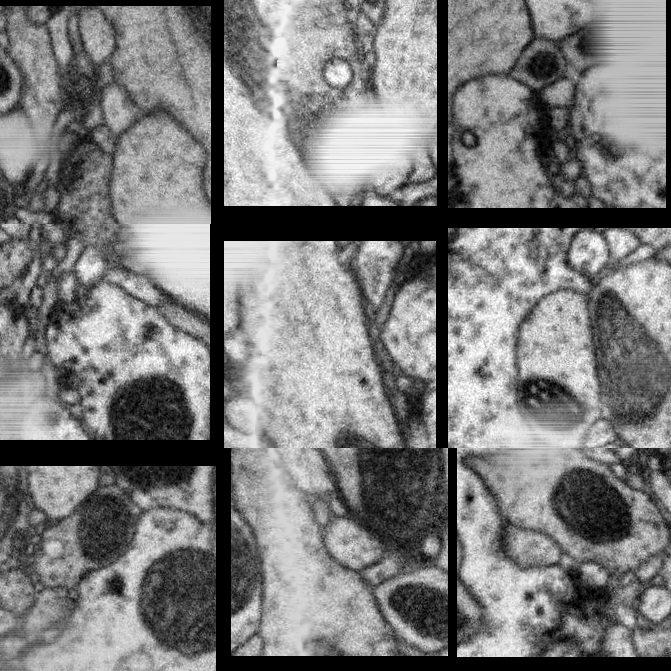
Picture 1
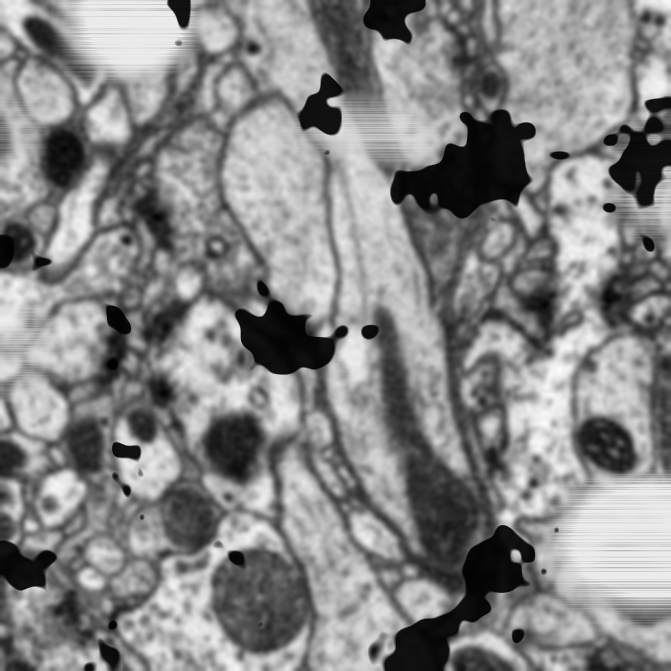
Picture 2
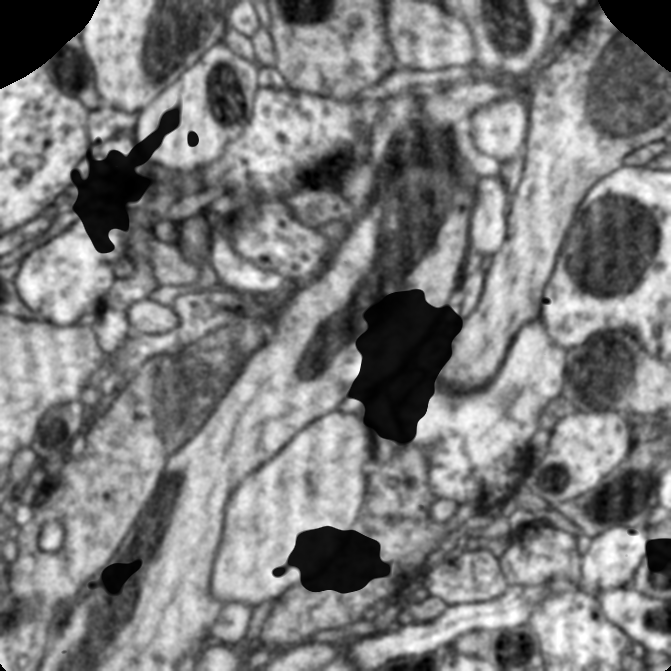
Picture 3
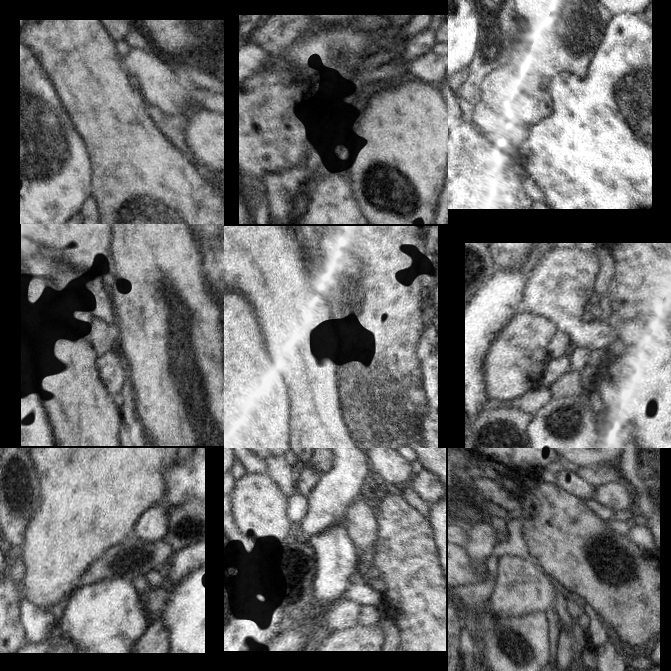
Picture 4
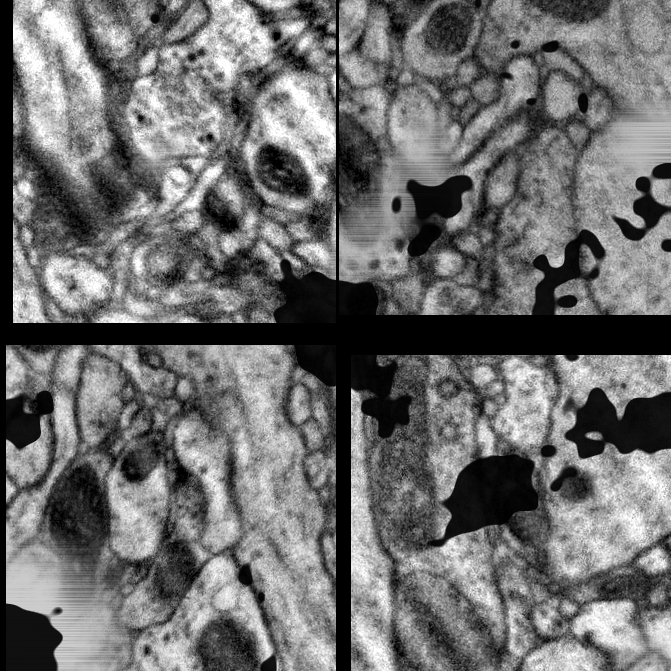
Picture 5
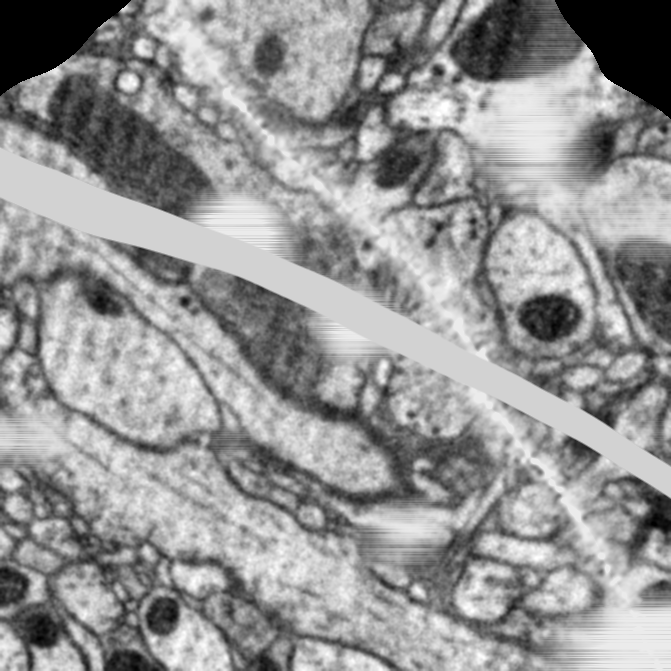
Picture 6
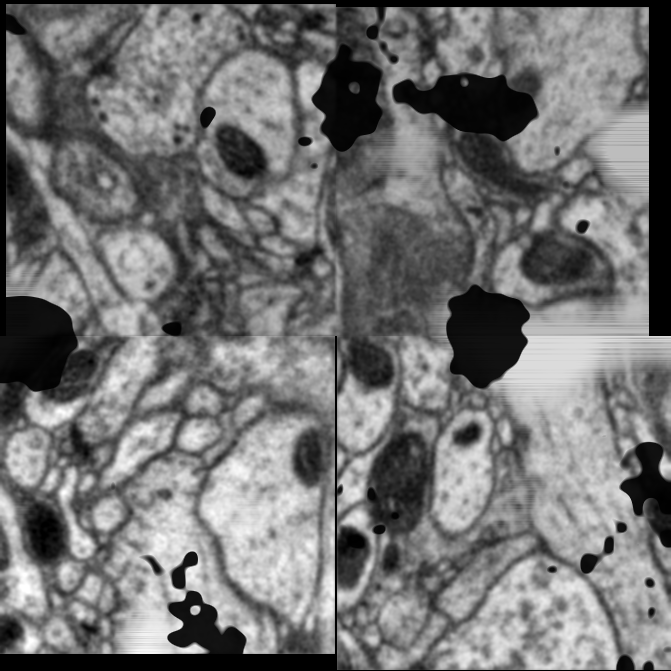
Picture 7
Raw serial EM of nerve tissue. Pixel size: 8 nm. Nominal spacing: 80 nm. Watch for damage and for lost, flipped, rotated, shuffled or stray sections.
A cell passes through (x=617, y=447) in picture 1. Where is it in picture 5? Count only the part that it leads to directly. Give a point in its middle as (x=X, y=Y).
(x=319, y=254)

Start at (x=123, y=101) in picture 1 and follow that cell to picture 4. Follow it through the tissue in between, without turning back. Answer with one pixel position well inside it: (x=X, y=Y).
(x=429, y=488)

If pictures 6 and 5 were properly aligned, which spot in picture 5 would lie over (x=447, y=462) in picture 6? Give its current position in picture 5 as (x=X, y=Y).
(x=130, y=171)

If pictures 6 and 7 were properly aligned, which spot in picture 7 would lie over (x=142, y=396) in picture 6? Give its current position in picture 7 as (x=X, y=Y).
(x=267, y=562)

